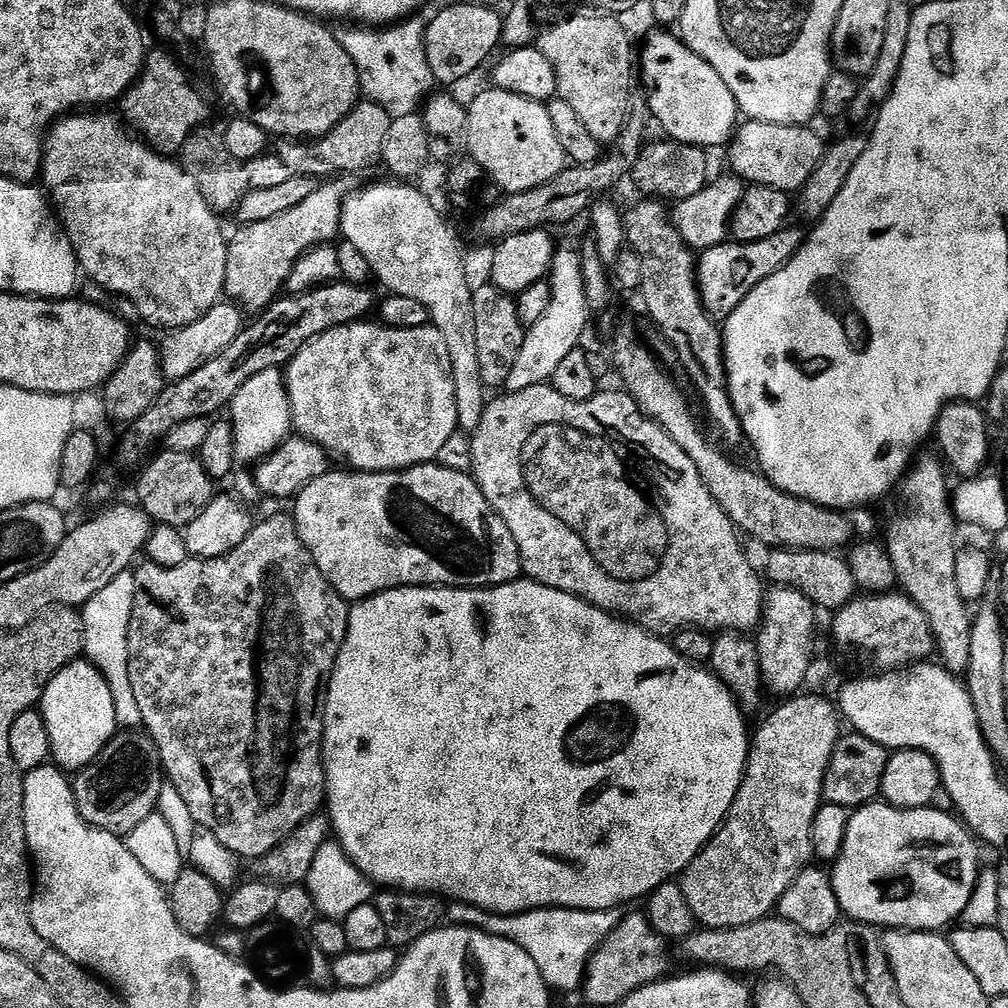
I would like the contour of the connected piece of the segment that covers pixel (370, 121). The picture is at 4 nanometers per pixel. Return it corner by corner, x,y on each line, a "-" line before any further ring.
365,99
356,105
334,130
330,130
324,136
319,137
309,147
304,142
293,142
287,138
281,139
277,148
274,148
275,155
285,162
291,160
320,160
319,175
324,178
340,178
345,174
356,174
352,172
364,172
367,168
372,168
375,164
381,163
384,147
386,146
386,134
390,130
393,118
382,110
380,104
373,100

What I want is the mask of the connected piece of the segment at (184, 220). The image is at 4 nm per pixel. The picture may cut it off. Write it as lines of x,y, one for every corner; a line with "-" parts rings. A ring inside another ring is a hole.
84,110
79,114
68,114
48,129
44,142
44,160
40,164
42,181
44,180
43,191
54,205
55,215
74,246
76,258
80,261
81,273
85,277
88,275
98,287
105,288
116,296
125,296
136,307
137,314
152,328
162,328
162,331
169,332
182,326
190,326
190,322
198,322
202,314
210,311
215,304
221,303
222,295
225,293
229,241
224,240
222,236
221,217
213,212
210,206
206,206
202,194
198,194
194,182
184,173
183,167
175,159
155,152
144,143
143,139
137,138
125,127
119,115
111,116
108,112
111,111

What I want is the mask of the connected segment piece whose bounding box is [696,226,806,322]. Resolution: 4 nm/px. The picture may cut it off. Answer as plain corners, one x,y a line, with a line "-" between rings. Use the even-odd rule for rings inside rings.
785,226
770,238
762,238
762,242
725,242
699,253
696,261
696,285
700,287
704,309
713,320
727,320
746,298
746,294
750,294
750,290
758,286
758,282
766,282
770,274
774,274
787,260
794,258
796,251
804,244
806,232
805,229
792,227

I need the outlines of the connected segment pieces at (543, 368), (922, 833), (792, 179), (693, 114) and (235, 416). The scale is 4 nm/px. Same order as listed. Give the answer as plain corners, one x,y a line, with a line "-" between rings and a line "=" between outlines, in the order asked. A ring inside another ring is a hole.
557,247
556,255
552,257
552,270
550,273
552,286
552,301
546,321
548,332
544,330
528,330
524,333
522,354
518,354
518,362
510,370
510,378
506,378
504,388
510,392
526,390
530,386
538,386
551,381
554,370
558,370
560,363
566,359
570,350
581,347
580,339
588,328
590,309
587,304
586,290
583,286
582,266
580,254
575,247
=
883,802
864,804
861,808
855,809
848,817
846,842
842,846
840,855
834,861
834,867
836,869
831,869
830,872
834,894
838,894
841,913
849,921
875,926
880,930
931,932
933,930
944,930
944,927
947,929
953,922
959,921
966,910
966,902
970,902
970,894
976,885
977,876
982,871
982,863
980,864
980,852
976,849
977,841
974,839
973,833
955,815
952,816
947,816
946,813
939,812
936,806
926,808
896,808
892,804
885,804
=
761,120
741,123
727,149
732,159
731,171
749,185
761,184
789,194
799,193
810,174
814,174
818,162
822,162
826,147
826,140
810,129
798,124
767,124
=
656,30
660,32
652,32
648,36
648,41
644,44
644,49
639,49
638,52
638,76
644,79
644,88
648,91
649,100
646,100
646,108
650,113
651,119
653,121
656,120
658,123
664,127
663,135
665,137
671,138
673,140
677,140
679,144
693,144
696,148
703,148
705,150
713,150
712,148
720,148
723,149
725,145
729,143
733,139
734,133
738,128
738,119
736,120
736,116
738,117
738,109
736,107
736,99
734,98
734,94
730,94
730,86
726,86
726,82
722,82
722,77
718,75
718,70
714,70
714,66
710,66
710,62
706,62
702,59
698,54
694,54
694,50
690,50
688,45
684,43
683,39
679,35
673,34
671,36
671,31
668,30
=
271,368
254,374
232,399
228,414
234,430
234,454
239,467
259,463
270,455
292,432
292,412
283,371

